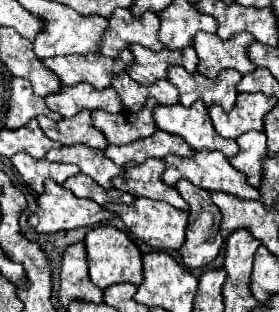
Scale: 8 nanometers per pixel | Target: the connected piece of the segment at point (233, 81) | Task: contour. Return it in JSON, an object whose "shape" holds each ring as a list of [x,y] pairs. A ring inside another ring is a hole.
{"shape":[[[171,65],[167,79],[177,87],[179,103],[183,107],[191,107],[197,99],[201,99],[207,107],[217,103],[225,111],[231,111],[237,99],[235,85],[241,81],[241,73],[225,69],[217,75],[217,79],[207,79],[201,73],[187,73],[179,65]]]}

